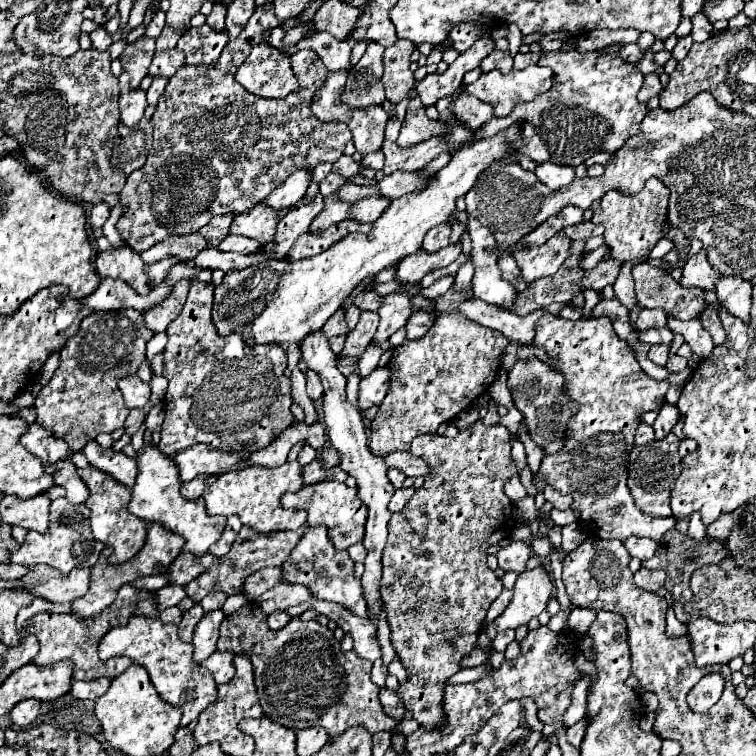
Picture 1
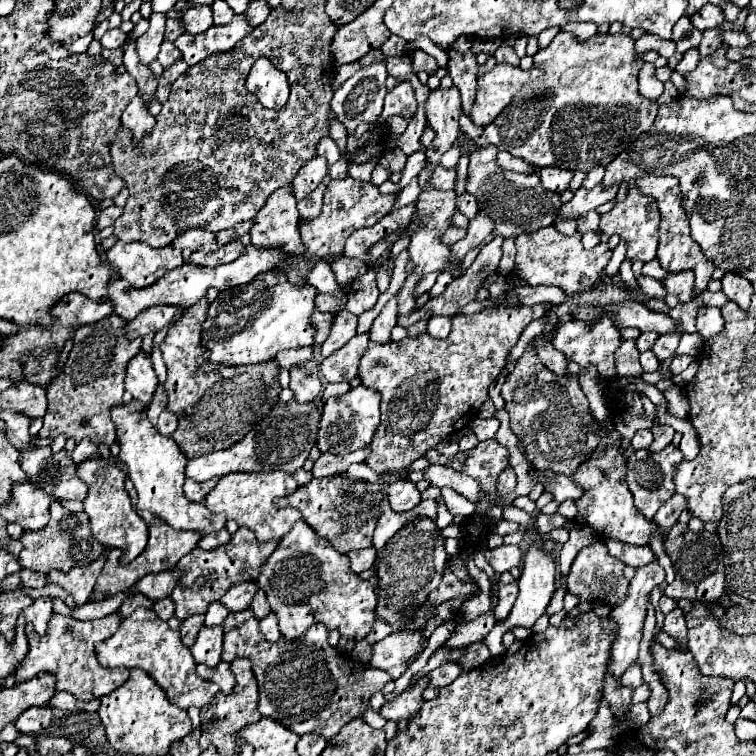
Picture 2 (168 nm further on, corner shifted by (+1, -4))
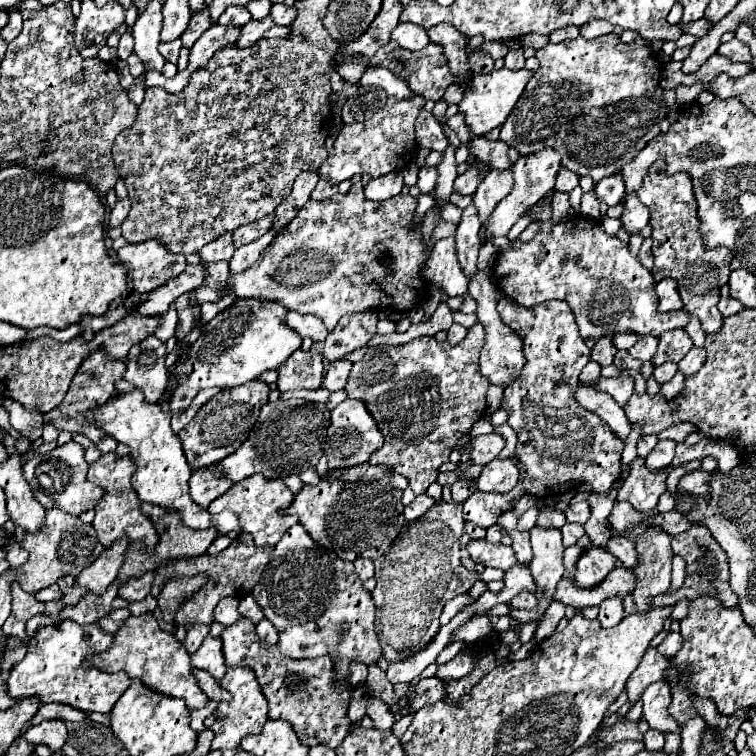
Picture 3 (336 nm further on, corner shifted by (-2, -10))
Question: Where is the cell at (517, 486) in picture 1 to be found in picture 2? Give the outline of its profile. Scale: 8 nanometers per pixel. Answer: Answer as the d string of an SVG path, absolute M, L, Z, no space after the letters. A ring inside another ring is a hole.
M507 467L507 469L503 469L503 473L499 475L499 481L497 481L497 493L499 495L507 495L507 493L511 493L513 489L515 489L515 471L511 469L511 467Z

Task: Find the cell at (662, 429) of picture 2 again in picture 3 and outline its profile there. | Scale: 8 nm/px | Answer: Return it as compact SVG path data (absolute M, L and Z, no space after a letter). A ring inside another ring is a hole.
M672 439L658 441L654 451L650 451L650 455L646 457L646 465L650 469L668 467L672 463L672 459L674 459L674 449L676 449L676 441L672 441Z

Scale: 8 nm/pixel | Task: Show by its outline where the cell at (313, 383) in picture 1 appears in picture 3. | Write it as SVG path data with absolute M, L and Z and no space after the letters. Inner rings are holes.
M294 351L282 367L278 367L278 389L282 393L294 389L320 389L324 377L324 359L316 351Z

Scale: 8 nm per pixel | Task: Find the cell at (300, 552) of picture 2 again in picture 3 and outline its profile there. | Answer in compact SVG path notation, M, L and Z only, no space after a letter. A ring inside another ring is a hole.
M300 523L292 525L276 543L262 579L252 589L252 597L278 629L278 649L284 657L314 659L330 655L338 669L338 681L342 681L348 679L350 661L370 665L382 655L374 631L374 599L362 587L354 565L316 545Z

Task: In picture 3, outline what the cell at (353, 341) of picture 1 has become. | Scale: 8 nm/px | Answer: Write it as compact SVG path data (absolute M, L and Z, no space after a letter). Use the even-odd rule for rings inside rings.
M340 359L340 361L330 363L326 373L324 373L322 387L326 387L328 391L344 389L346 381L348 381L348 375L350 375L350 369L352 369L352 361L348 361L348 359Z

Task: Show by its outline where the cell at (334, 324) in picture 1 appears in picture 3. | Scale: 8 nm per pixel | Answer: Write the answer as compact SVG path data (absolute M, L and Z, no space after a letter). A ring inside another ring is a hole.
M290 311L286 315L286 325L292 327L302 337L310 337L314 343L322 343L328 337L328 329L314 315L300 315L298 311Z

